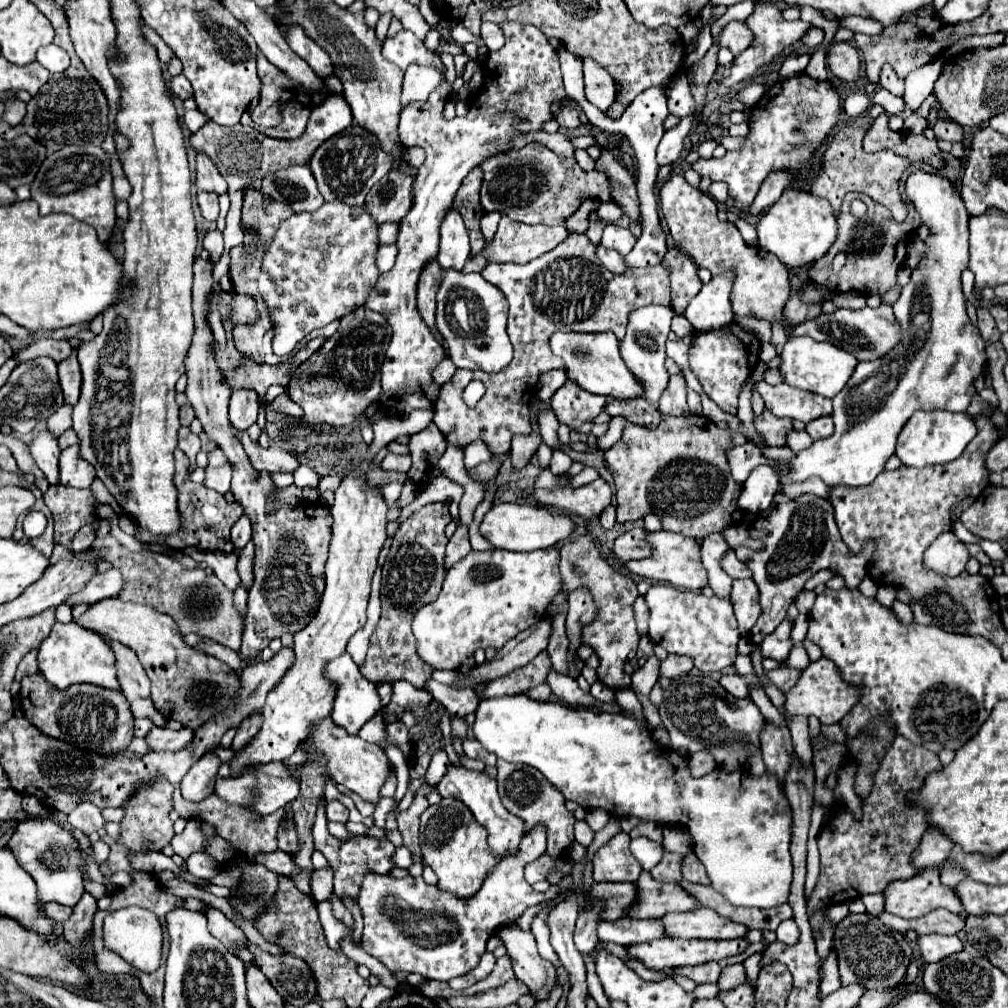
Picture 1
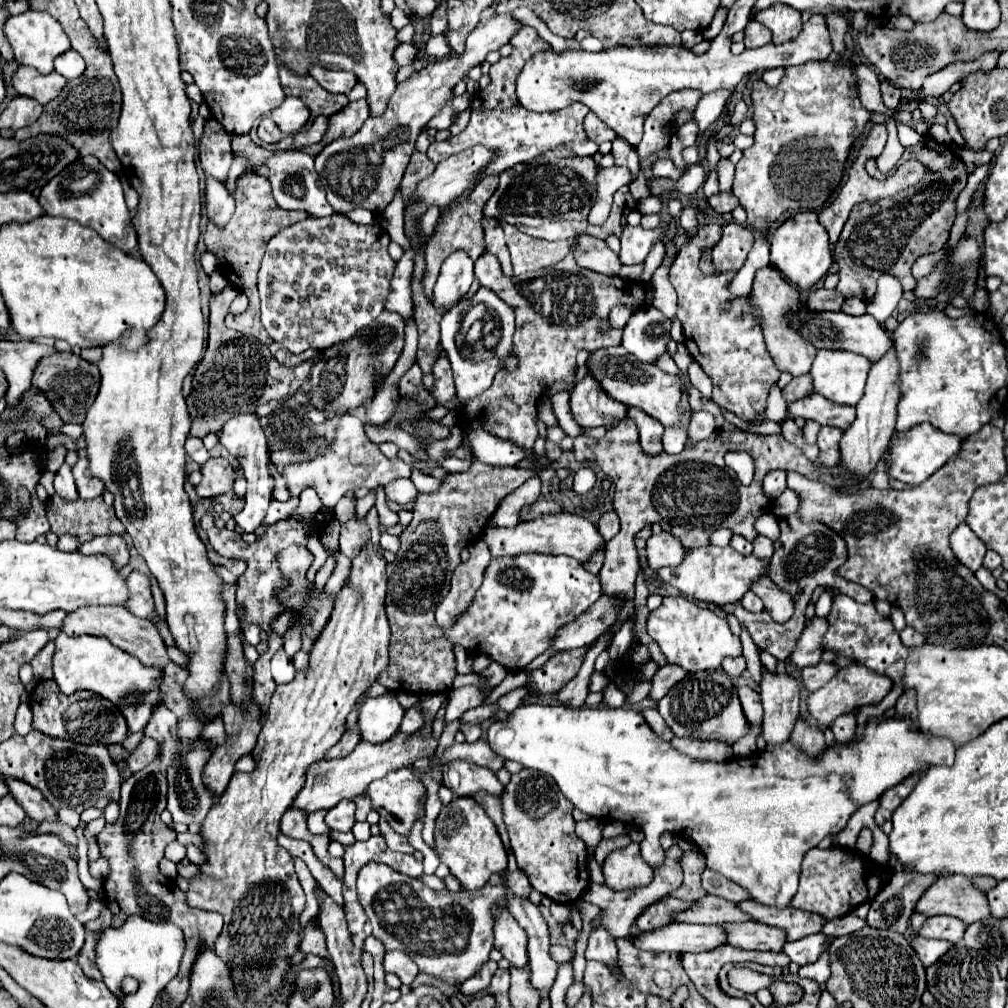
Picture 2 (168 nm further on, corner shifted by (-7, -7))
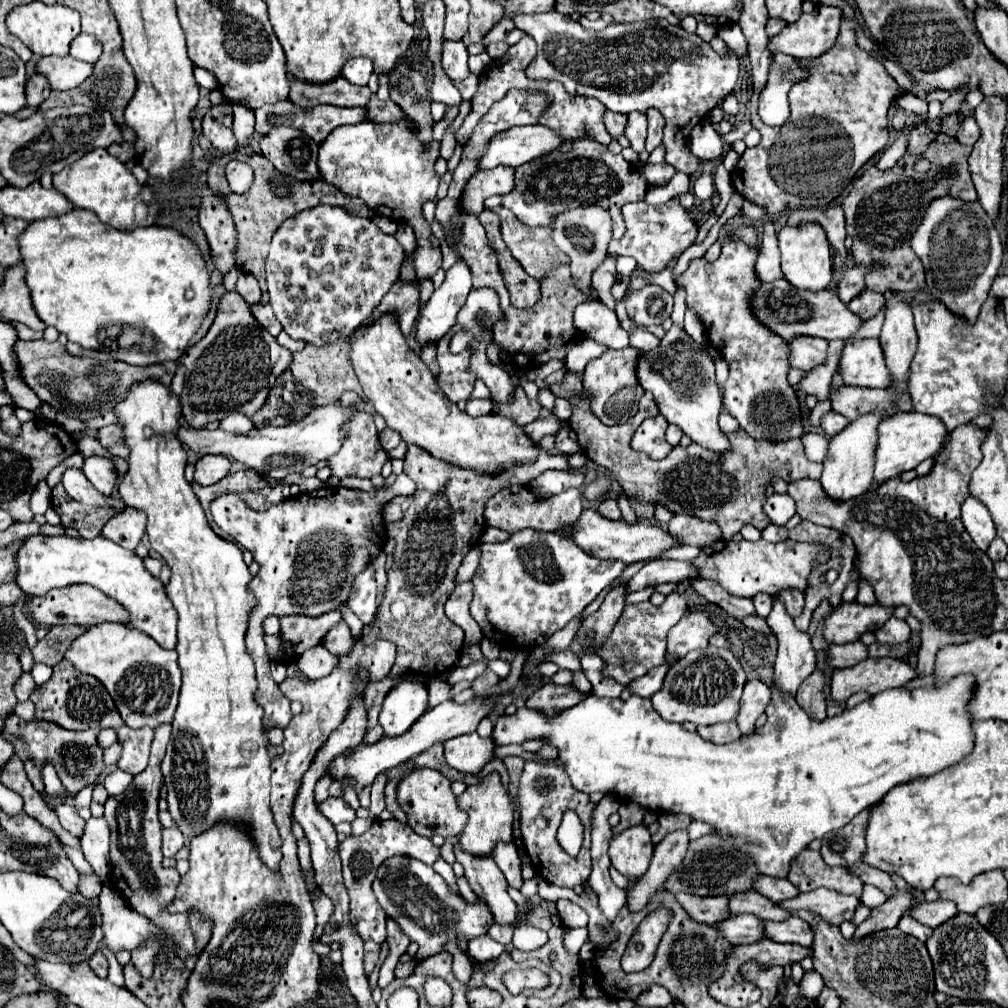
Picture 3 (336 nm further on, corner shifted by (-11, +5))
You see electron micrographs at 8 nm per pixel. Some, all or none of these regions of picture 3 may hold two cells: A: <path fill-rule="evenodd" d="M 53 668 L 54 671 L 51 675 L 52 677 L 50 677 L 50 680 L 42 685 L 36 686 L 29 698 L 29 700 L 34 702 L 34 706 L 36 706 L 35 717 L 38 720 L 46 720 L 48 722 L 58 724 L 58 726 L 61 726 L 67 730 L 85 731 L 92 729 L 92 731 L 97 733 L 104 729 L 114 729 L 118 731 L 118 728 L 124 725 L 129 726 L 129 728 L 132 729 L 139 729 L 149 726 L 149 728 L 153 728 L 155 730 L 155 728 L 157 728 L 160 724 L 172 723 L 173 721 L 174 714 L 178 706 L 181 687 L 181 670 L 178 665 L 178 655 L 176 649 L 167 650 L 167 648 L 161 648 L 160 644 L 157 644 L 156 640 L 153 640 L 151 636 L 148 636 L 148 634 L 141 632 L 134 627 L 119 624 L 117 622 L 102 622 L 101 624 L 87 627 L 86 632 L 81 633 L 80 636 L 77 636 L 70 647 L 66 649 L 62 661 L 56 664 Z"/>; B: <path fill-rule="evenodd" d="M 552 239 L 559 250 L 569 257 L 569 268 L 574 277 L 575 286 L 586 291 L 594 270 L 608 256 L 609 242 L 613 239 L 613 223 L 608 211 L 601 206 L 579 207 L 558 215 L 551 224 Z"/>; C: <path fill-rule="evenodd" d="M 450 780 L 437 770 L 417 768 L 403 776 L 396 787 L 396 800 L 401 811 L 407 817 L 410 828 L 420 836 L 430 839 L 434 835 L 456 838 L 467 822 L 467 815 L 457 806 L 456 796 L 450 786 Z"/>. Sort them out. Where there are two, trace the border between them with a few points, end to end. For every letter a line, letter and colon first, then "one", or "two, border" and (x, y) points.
A: two, border (63, 659), (77, 670), (94, 676), (102, 684), (114, 701), (115, 708), (125, 724)
B: one
C: one

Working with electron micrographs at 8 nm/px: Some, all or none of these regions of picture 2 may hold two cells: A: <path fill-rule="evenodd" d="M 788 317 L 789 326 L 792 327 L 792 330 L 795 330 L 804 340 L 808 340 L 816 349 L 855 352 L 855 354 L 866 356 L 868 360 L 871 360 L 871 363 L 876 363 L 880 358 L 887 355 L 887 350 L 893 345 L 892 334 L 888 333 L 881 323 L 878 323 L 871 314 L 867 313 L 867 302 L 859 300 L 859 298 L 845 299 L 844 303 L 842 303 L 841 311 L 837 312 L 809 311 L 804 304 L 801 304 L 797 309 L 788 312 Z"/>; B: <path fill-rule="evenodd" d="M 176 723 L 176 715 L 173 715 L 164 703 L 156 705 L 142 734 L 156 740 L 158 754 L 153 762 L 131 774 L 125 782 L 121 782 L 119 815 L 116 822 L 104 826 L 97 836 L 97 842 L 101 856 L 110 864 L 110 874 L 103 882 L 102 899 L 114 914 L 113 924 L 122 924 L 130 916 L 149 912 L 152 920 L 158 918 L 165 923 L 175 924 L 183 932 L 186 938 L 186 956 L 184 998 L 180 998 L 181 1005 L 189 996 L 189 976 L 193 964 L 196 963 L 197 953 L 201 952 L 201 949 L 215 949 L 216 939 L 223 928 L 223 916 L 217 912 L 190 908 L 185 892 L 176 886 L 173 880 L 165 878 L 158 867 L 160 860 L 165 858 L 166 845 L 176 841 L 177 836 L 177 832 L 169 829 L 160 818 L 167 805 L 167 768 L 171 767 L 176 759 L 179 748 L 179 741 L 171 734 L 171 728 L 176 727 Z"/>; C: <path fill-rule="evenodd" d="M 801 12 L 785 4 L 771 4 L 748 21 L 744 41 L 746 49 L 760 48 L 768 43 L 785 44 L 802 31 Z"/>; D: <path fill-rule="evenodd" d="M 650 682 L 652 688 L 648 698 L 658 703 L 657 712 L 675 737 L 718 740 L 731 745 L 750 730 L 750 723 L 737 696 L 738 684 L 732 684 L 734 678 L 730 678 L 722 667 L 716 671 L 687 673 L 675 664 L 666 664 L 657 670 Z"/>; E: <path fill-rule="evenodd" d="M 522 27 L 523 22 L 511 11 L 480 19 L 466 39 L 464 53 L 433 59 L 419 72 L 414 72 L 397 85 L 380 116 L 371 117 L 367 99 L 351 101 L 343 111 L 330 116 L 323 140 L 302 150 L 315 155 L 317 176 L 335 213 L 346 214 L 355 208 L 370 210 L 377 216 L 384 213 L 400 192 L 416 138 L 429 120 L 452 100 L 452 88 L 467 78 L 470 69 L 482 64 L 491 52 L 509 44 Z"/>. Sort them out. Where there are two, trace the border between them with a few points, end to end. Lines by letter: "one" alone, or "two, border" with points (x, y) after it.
A: two, border (841, 311), (843, 310), (852, 315), (867, 313)
B: one
C: two, border (752, 19), (756, 19), (771, 32), (771, 42)
D: two, border (687, 673), (672, 687), (657, 702)
E: two, border (370, 117), (353, 134), (334, 139), (315, 155)

